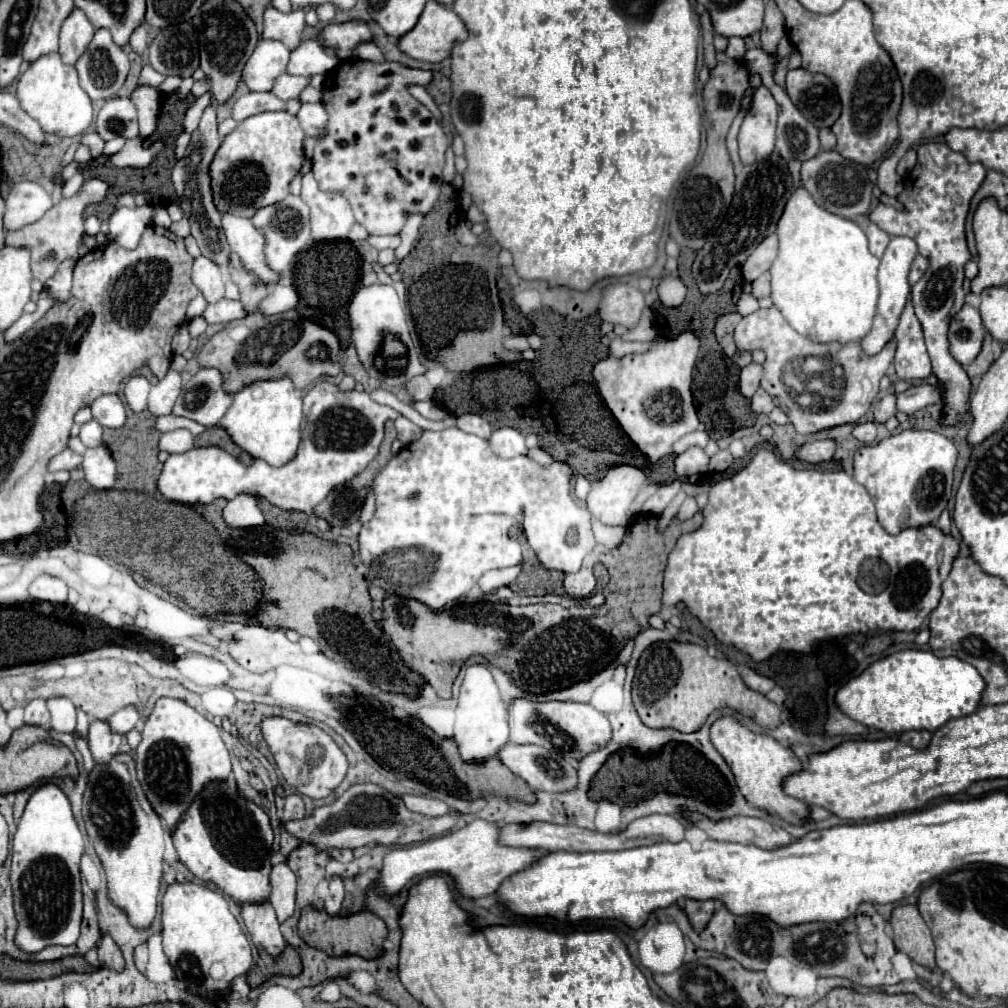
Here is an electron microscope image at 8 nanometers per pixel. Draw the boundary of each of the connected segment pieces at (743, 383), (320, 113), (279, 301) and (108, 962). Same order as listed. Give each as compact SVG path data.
M749 364L741 370L741 378L739 378L739 390L745 398L751 398L755 394L755 390L759 388L759 380L761 380L761 366L759 364Z
M301 104L297 112L297 120L305 132L305 136L323 136L327 112L323 104Z
M275 286L277 290L265 298L259 308L266 315L274 315L295 309L297 302L297 292L293 288L283 288L283 286Z
M103 934L99 946L97 946L97 952L99 952L99 962L111 970L121 970L125 968L125 960L123 960L123 954L119 950L119 946L115 944L115 940L109 936L109 934Z

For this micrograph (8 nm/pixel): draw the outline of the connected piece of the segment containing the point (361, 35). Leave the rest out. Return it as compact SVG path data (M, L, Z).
M365 20L327 24L319 32L321 48L333 50L339 60L349 60L355 48L365 42L373 42L373 32Z

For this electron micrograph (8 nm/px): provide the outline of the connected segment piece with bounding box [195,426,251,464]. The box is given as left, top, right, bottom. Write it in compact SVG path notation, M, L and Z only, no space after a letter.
M221 426L207 428L203 434L199 434L199 436L195 438L195 446L219 446L219 448L225 448L227 452L235 454L241 462L245 462L245 464L251 462L251 456L249 456L245 450L241 450L241 448L229 438L229 434L225 432L225 428L221 428Z

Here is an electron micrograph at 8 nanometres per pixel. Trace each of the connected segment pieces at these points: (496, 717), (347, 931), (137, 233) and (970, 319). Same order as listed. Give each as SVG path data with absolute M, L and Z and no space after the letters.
M471 664L459 690L455 720L455 740L463 760L487 760L489 756L495 756L497 750L509 742L507 736L501 736L501 733L508 733L508 721L507 708L501 702L499 688L485 664Z
M313 906L301 910L299 918L299 936L313 948L325 950L329 956L341 954L359 954L363 958L375 958L383 952L383 940L387 936L385 922L369 910L361 910L349 916L331 916L325 910L317 910Z
M151 206L117 208L109 218L109 236L123 248L135 248L143 230L151 224Z
M965 304L961 312L953 316L949 326L949 344L951 344L953 358L967 368L979 356L985 334L987 330L981 322L979 310Z

